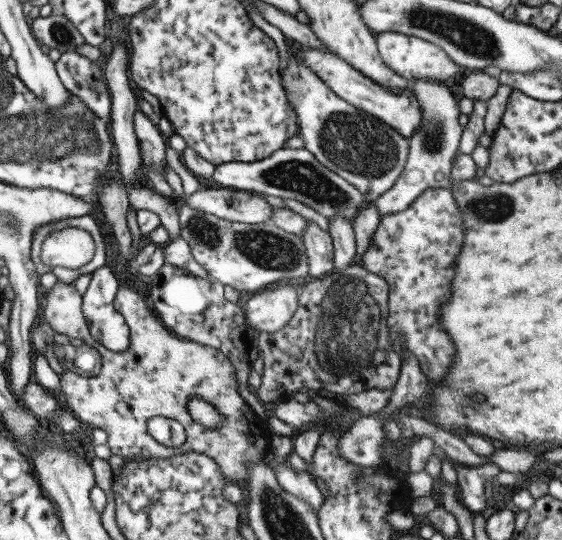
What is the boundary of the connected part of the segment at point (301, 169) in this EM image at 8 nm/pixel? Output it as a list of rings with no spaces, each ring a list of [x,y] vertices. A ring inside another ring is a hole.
[[[284,146],[274,151],[268,158],[251,163],[221,163],[216,166],[212,178],[223,188],[296,199],[328,219],[335,219],[337,216],[353,219],[368,203],[354,185],[317,161],[317,158],[304,147],[291,149]]]

